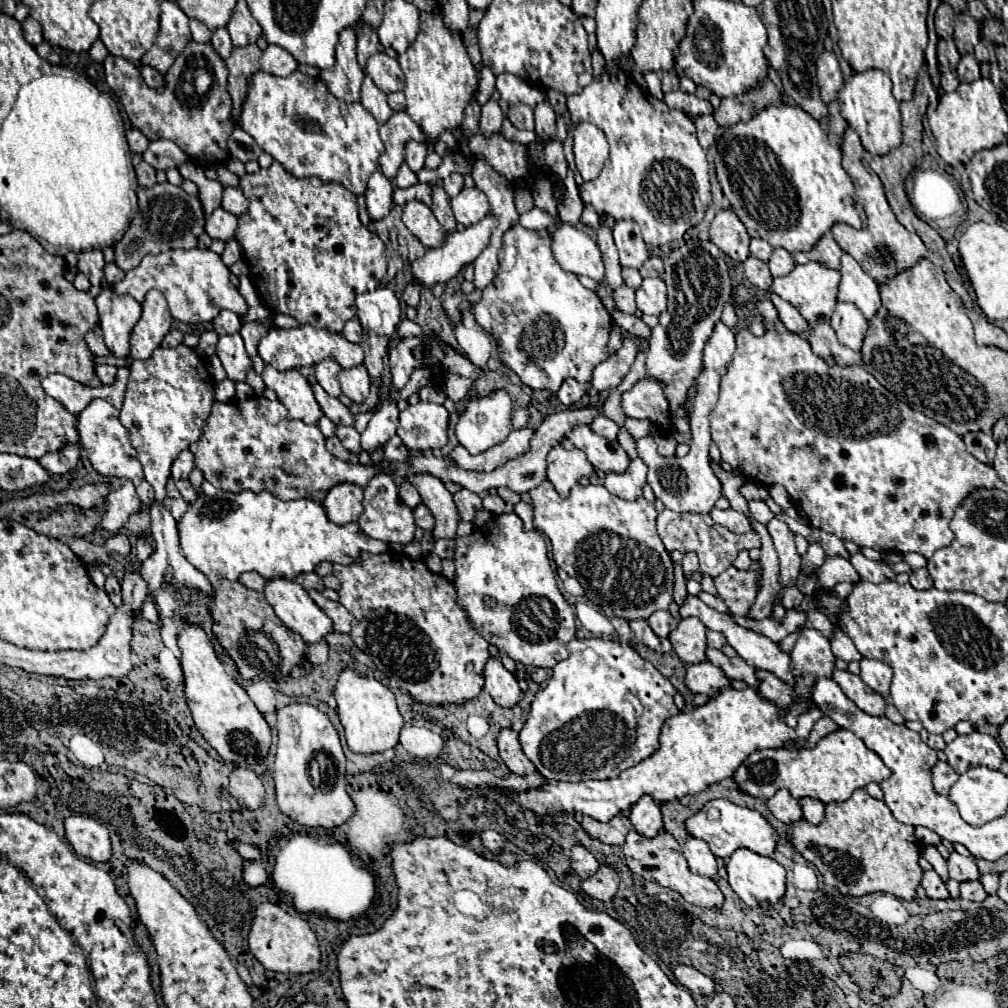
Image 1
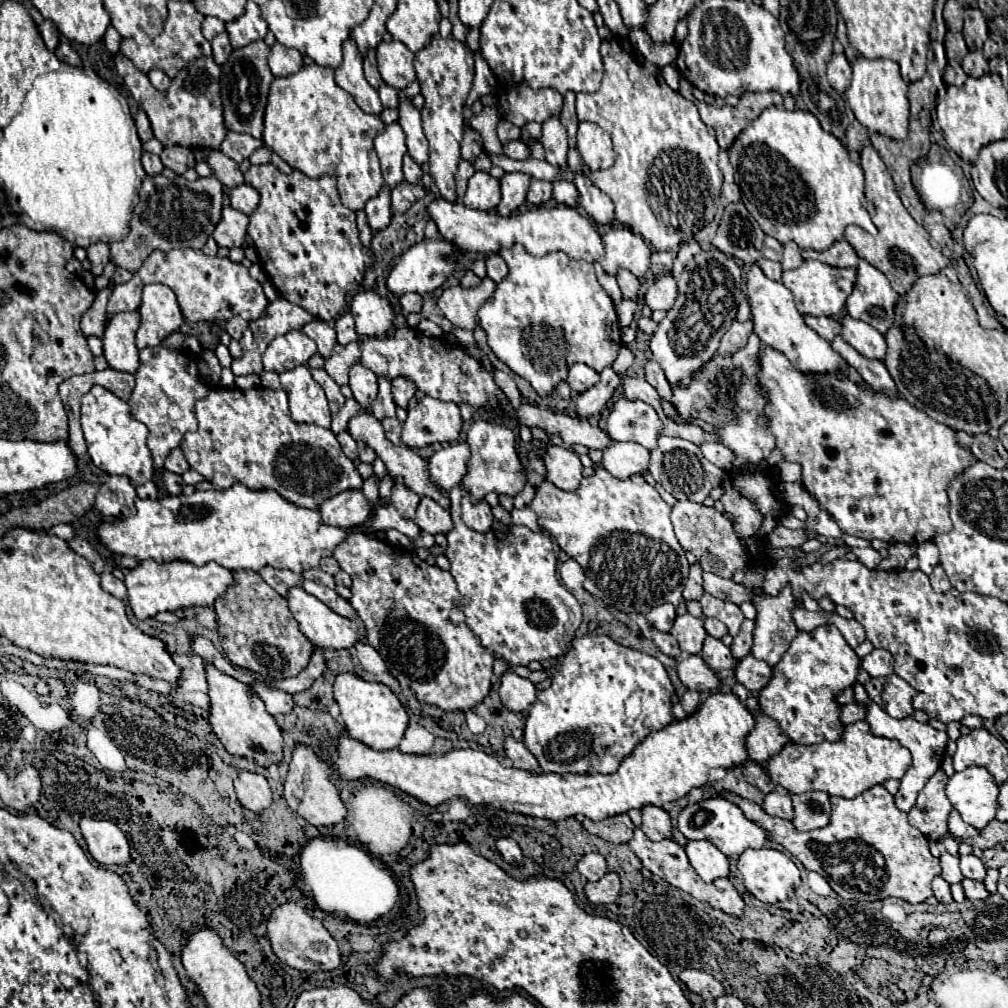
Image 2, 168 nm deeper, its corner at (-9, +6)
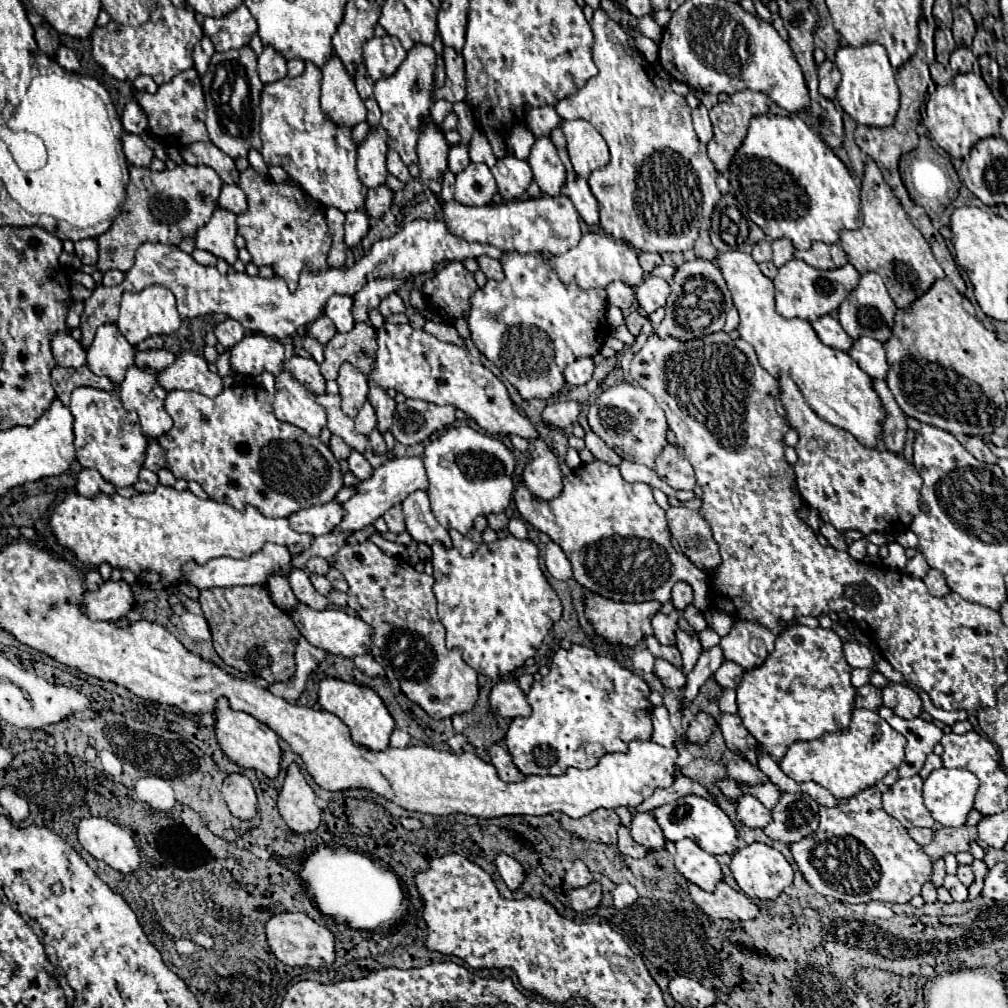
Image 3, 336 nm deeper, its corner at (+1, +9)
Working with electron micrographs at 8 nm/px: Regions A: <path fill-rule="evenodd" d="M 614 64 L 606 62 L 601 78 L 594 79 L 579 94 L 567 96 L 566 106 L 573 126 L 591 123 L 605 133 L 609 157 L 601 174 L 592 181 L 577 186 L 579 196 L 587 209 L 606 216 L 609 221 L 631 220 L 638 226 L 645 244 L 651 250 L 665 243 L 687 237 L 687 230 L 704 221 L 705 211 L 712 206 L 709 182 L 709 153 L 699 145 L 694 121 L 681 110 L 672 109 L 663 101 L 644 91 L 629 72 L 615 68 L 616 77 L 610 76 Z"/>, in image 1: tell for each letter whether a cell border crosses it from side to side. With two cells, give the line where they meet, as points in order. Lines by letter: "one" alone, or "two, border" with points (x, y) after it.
A: one

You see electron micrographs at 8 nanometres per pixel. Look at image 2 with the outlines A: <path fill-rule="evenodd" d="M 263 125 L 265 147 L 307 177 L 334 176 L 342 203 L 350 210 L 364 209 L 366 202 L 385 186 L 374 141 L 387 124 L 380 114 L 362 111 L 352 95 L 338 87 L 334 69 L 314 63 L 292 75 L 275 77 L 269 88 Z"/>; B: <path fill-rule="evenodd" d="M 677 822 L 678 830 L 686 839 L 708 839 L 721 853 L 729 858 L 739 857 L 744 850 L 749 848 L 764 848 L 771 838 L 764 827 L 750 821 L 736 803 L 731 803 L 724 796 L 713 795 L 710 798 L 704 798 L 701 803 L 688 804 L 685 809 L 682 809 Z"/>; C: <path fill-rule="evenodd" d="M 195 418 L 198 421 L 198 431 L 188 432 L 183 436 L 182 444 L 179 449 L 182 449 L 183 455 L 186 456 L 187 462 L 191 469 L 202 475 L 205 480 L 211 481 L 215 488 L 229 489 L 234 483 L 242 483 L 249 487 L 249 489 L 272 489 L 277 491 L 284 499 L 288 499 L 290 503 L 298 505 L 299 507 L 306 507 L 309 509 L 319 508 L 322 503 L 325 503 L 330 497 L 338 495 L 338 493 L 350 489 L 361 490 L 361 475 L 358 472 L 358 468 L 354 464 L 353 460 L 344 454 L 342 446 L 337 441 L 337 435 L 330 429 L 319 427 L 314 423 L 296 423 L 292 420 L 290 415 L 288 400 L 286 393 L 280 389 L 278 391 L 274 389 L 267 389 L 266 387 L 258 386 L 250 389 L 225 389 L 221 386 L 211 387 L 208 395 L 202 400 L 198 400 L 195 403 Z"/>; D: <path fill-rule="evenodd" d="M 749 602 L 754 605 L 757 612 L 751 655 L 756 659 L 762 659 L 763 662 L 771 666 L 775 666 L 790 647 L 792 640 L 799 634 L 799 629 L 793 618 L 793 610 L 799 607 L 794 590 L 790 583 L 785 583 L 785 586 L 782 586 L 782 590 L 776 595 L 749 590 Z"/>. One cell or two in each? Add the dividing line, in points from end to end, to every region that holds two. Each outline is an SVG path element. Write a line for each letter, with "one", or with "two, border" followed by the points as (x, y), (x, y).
A: one
B: one
C: one
D: one

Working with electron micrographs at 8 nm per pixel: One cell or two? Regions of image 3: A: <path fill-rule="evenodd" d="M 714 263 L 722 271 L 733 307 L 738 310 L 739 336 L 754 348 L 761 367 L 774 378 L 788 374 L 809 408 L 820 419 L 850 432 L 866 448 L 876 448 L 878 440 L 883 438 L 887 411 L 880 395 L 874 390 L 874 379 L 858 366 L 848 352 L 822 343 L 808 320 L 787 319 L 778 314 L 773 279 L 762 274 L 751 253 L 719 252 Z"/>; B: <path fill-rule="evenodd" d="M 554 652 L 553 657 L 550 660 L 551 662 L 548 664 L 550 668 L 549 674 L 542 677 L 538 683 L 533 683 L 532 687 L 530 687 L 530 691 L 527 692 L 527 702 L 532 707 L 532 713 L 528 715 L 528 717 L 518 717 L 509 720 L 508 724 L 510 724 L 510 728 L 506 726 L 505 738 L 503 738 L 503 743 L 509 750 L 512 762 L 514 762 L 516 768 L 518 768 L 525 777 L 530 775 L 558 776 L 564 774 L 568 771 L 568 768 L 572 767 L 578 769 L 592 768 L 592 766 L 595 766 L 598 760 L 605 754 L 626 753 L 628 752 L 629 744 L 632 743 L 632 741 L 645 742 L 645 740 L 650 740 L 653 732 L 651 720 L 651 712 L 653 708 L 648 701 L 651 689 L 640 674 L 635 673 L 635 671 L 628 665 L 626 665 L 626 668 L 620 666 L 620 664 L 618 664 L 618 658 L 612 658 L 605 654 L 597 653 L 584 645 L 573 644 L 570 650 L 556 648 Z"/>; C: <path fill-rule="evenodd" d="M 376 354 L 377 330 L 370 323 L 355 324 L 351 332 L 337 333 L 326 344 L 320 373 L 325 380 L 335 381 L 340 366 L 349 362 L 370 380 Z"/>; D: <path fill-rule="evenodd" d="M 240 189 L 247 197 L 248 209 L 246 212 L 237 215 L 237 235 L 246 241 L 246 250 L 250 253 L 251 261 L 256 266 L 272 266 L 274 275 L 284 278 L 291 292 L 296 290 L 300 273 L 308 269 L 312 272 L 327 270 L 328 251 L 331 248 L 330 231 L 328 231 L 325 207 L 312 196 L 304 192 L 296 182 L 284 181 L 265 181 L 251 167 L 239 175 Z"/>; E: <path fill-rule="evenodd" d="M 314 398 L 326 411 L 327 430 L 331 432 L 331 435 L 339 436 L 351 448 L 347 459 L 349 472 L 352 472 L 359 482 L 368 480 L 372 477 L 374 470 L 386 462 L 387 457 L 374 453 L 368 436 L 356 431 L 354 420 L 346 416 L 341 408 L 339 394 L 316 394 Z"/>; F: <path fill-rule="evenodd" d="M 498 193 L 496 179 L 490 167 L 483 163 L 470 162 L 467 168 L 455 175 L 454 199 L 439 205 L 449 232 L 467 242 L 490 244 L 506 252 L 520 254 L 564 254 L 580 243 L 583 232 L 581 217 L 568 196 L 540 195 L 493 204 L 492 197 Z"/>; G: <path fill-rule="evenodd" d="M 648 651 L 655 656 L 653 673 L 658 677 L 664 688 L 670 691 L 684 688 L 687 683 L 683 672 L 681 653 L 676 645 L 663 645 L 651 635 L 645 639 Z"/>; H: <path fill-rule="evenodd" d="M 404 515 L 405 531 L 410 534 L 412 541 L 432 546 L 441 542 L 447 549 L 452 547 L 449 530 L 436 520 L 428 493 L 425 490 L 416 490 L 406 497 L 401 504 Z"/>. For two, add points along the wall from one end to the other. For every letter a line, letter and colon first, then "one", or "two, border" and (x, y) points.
A: one
B: one
C: one
D: one
E: two, border (351, 450), (355, 449), (374, 469)
F: two, border (453, 199), (465, 205), (491, 204)
G: two, border (655, 658), (661, 657), (666, 659), (682, 669)
H: one

